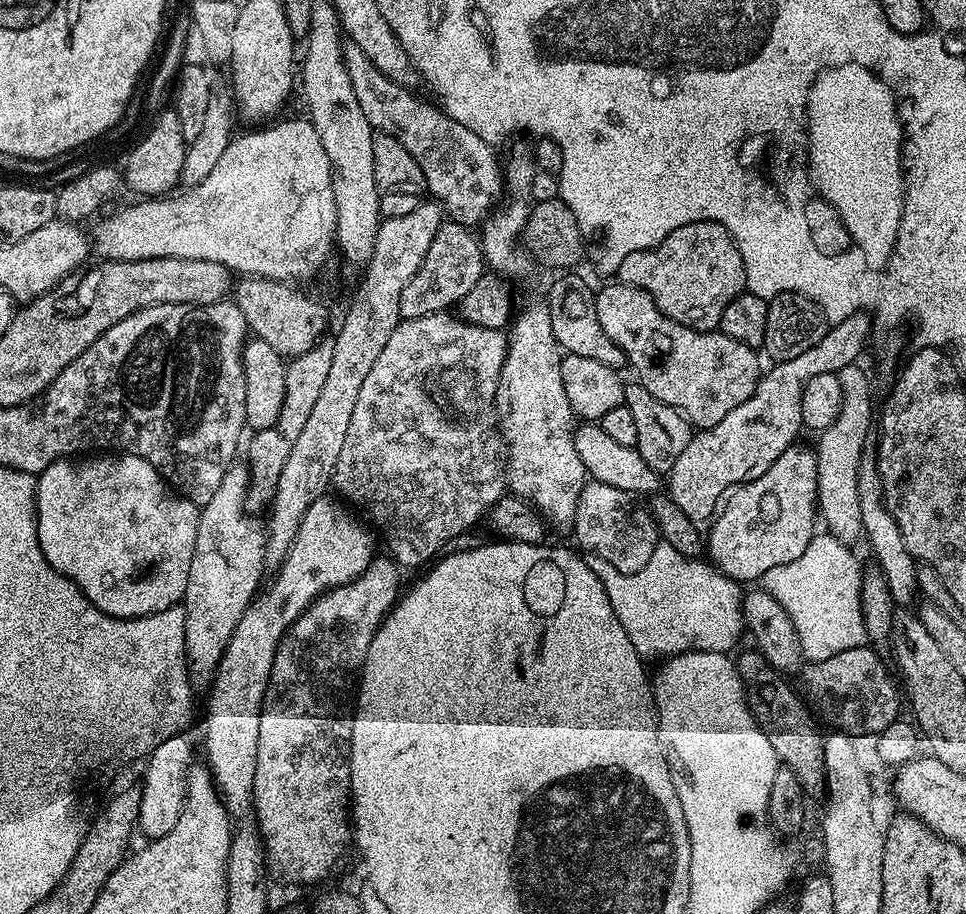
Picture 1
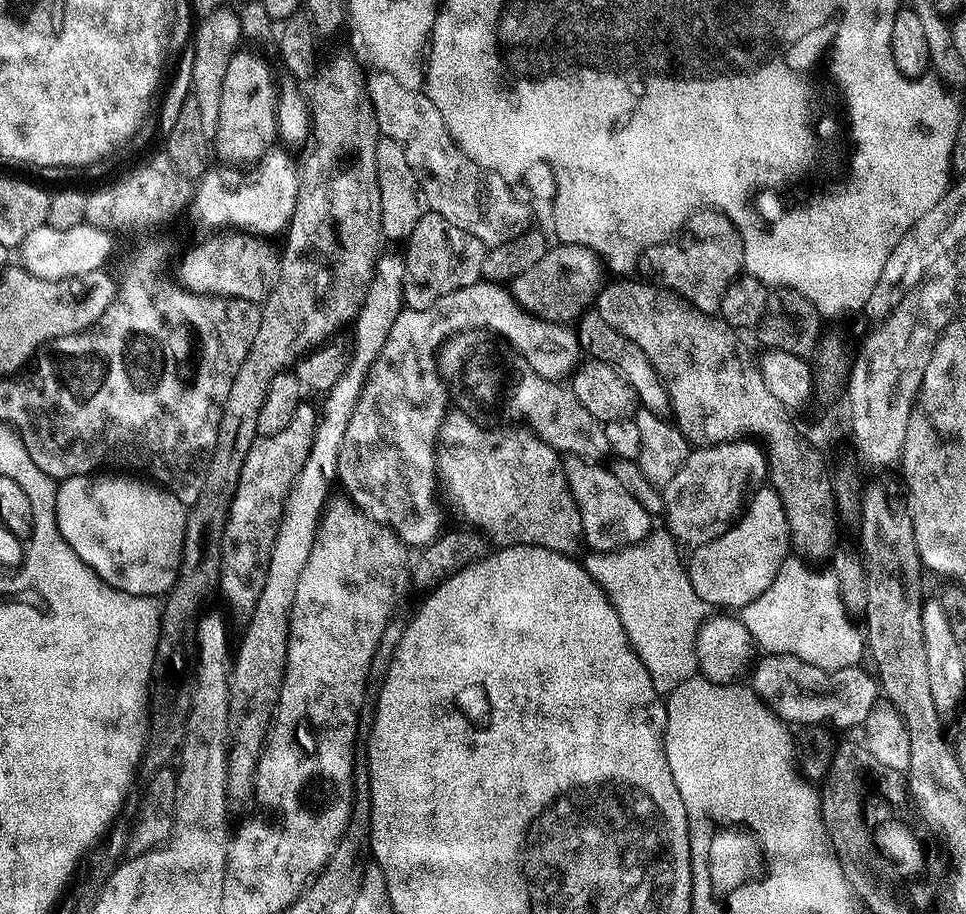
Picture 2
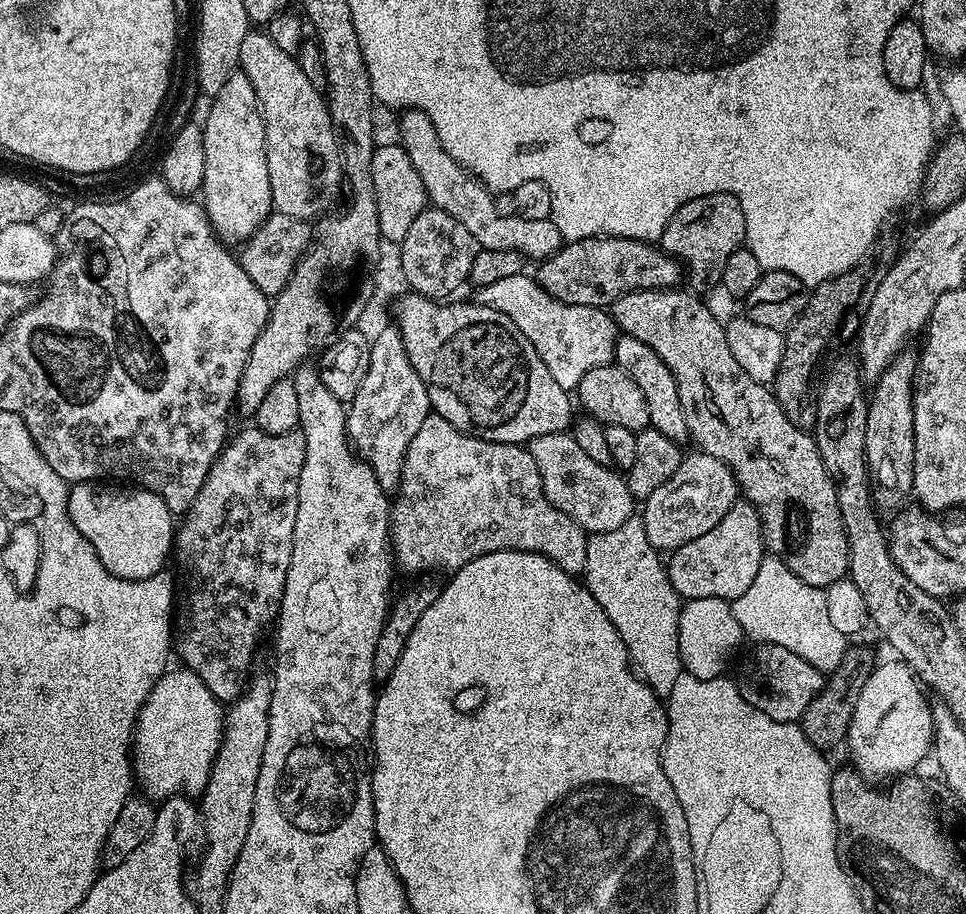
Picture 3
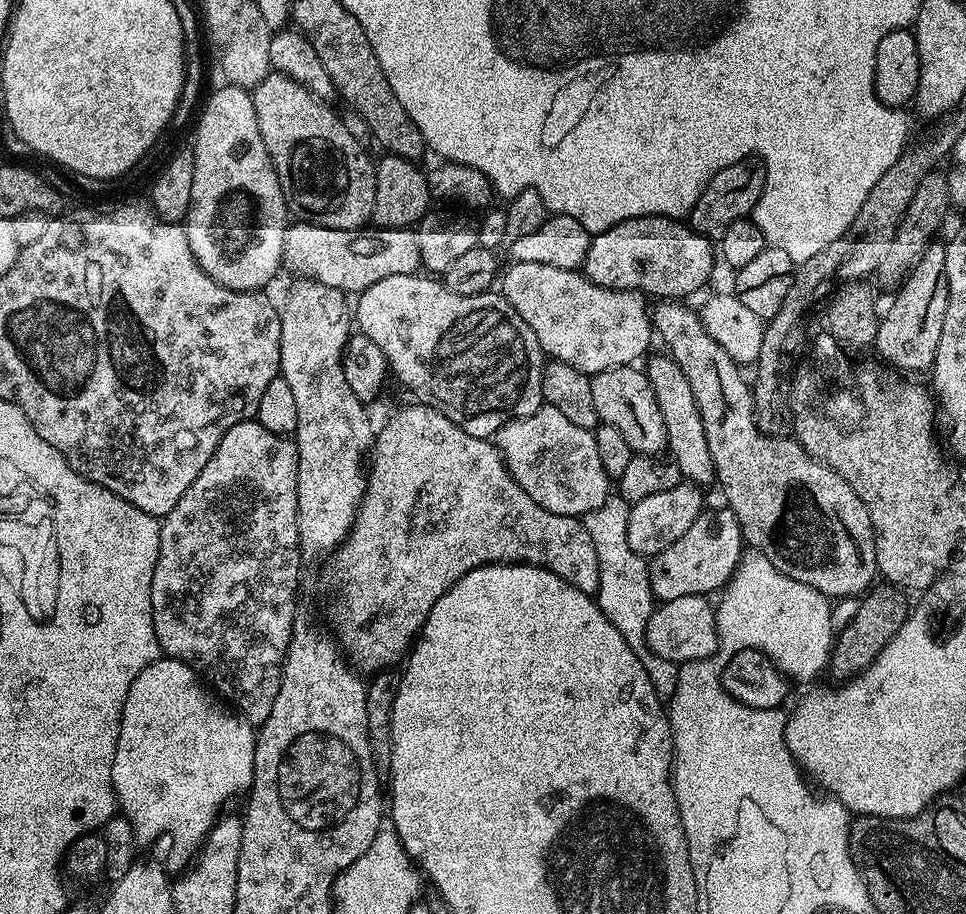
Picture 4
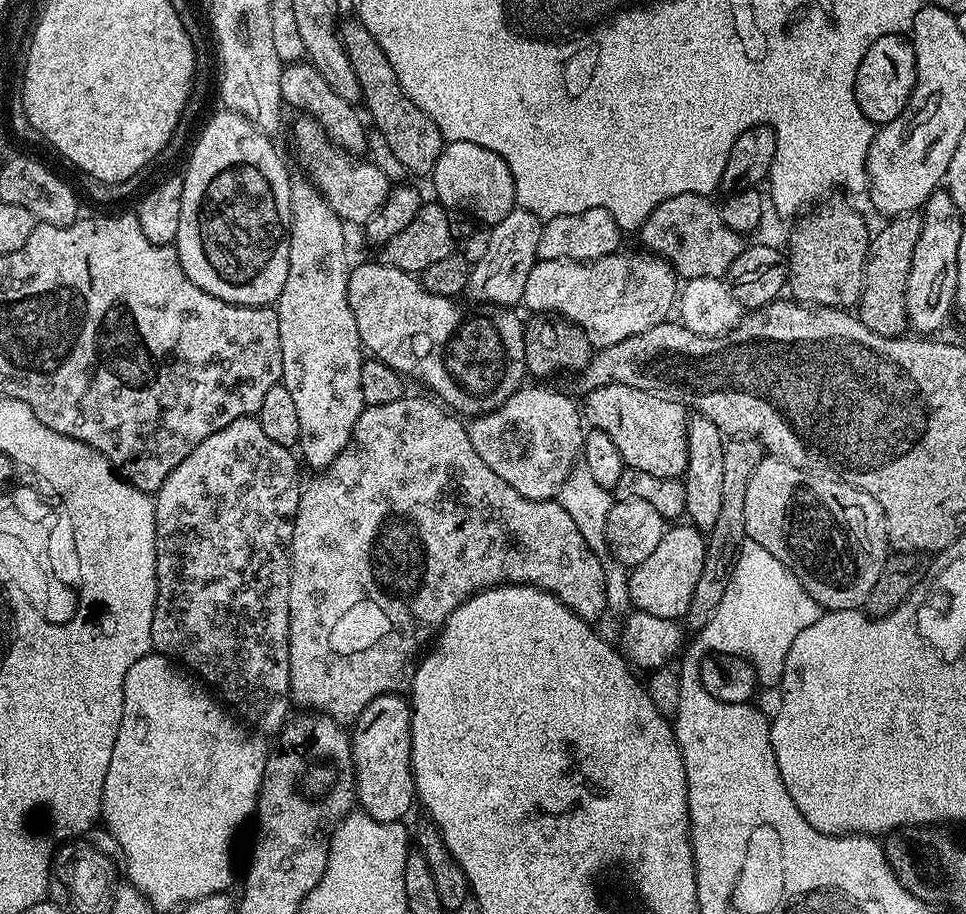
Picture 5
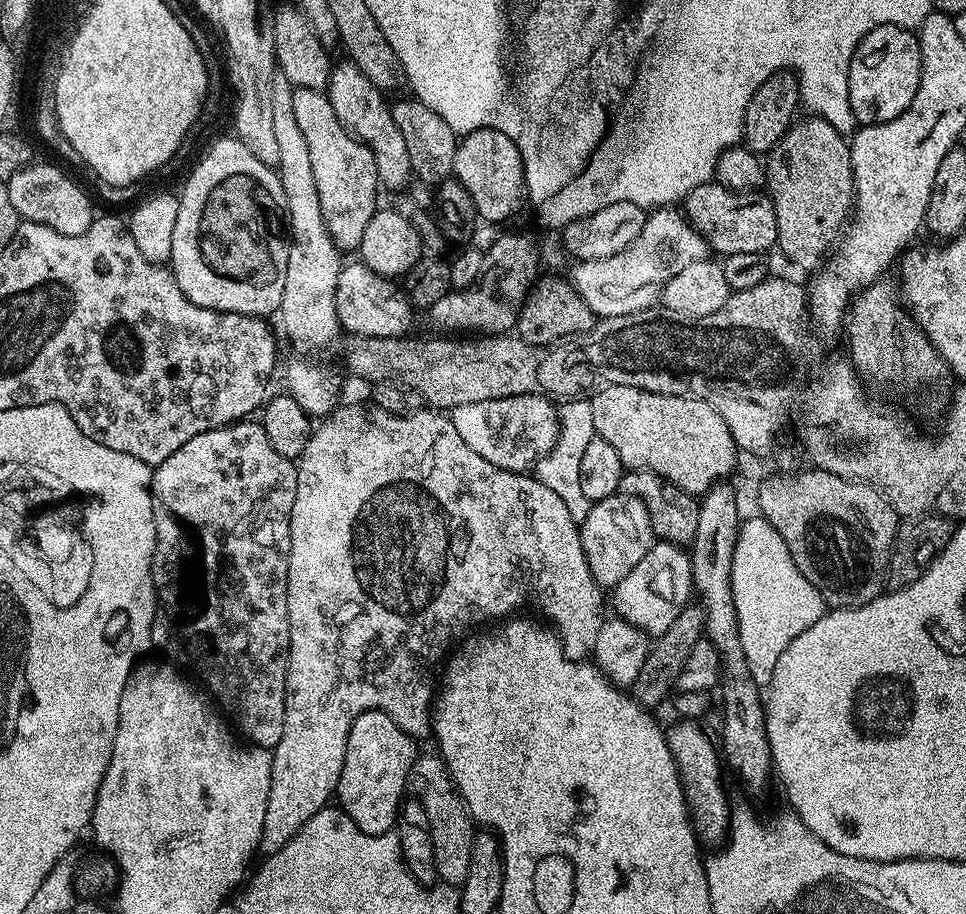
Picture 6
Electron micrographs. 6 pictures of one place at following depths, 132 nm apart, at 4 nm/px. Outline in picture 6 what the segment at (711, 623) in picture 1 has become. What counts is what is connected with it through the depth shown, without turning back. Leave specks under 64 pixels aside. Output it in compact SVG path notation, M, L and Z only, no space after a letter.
M568 398L563 401L564 405L559 405L558 419L560 421L560 433L556 439L556 444L541 460L534 465L534 475L537 480L541 480L562 502L566 502L566 510L570 510L570 518L578 522L584 521L586 514L592 508L593 501L582 494L582 482L578 479L578 469L582 466L582 454L586 451L586 446L597 436L594 430L594 410L591 399L588 398Z

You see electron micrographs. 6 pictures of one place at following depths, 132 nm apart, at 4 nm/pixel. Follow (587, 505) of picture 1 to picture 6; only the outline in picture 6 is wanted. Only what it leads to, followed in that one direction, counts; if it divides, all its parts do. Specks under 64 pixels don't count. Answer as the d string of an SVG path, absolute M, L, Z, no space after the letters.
M515 396L514 398L494 398L486 402L470 402L466 406L451 409L450 419L454 422L454 430L462 434L462 442L474 450L474 454L482 454L486 462L494 462L502 470L527 473L554 447L560 433L560 421L557 409L552 408L553 401L546 396Z

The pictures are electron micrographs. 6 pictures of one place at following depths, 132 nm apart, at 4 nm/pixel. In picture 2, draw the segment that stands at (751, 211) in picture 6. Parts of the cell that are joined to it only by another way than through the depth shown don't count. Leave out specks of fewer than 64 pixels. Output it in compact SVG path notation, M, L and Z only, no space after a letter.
M557 243L549 247L548 252L542 254L542 258L534 262L534 266L530 266L530 270L518 274L518 278L510 281L510 295L531 316L553 322L572 322L600 293L602 287L600 268L602 272L601 257L594 255L588 248L578 246L576 243Z

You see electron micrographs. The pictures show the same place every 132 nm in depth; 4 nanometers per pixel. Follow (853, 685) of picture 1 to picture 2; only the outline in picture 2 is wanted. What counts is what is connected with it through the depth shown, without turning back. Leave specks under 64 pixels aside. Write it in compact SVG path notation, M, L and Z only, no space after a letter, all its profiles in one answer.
M764 654L755 661L751 669L752 681L750 687L759 696L770 711L789 725L795 726L831 726L836 728L856 728L865 723L873 715L877 707L876 699L882 696L882 689L873 673L864 669L864 666L854 668L842 668L827 672L818 666L810 666L810 662L802 662L802 658L794 658L786 654Z

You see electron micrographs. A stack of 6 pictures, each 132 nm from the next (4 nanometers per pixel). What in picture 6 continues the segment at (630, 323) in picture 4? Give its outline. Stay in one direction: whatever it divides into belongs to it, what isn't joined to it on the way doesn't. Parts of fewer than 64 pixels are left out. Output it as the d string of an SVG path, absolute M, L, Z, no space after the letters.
M665 206L655 209L645 219L642 234L638 234L626 250L618 250L618 254L610 254L610 258L573 263L570 283L598 318L634 314L653 307L674 274L686 270L686 266L694 262L709 259L709 256L708 243L688 223L683 211Z

